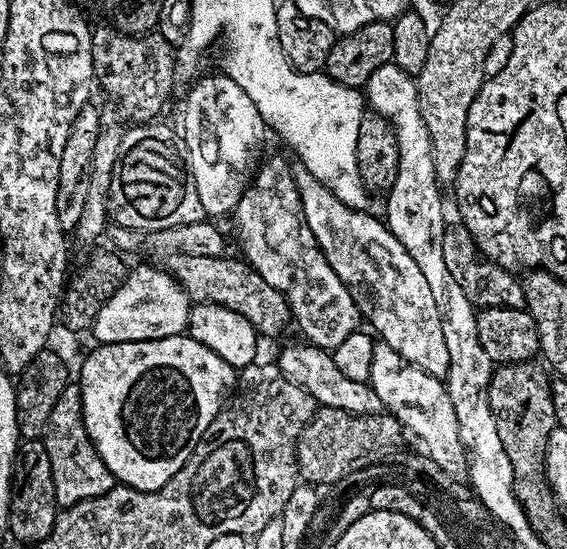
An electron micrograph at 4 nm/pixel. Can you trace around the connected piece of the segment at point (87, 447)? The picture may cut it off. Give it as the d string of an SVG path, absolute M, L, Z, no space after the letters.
M69 382L62 394L58 394L58 402L54 402L54 410L50 410L50 418L44 427L43 441L46 454L50 454L50 470L54 470L54 494L61 509L86 502L86 498L104 496L111 488L117 487L116 477L106 462L102 462L84 428L84 407L79 383Z

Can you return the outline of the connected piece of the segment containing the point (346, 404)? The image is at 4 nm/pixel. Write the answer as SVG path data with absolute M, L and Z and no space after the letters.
M307 342L290 344L280 352L278 367L287 380L304 388L316 399L317 405L326 408L341 408L344 412L353 412L355 416L367 416L381 411L382 405L378 394L374 394L371 383L354 382L354 378L346 378L338 366L334 366L331 351L316 348Z

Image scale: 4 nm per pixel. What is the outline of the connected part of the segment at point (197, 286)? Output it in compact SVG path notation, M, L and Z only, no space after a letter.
M170 253L162 260L165 272L175 276L189 301L196 304L221 304L238 314L242 314L256 327L261 337L276 336L290 324L290 309L270 282L266 282L251 265L243 259L226 260L223 255L216 257L192 257L190 254Z

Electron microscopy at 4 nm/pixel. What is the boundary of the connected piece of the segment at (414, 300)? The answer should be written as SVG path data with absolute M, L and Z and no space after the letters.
M300 166L297 169L294 181L296 192L300 196L300 214L304 217L306 226L310 226L326 262L330 262L334 274L338 274L338 278L342 278L342 282L350 290L363 319L372 323L371 331L376 331L380 335L379 339L398 352L405 362L418 366L433 376L443 377L448 371L448 351L446 342L440 338L440 311L434 302L434 294L430 294L426 277L422 275L422 270L418 270L414 258L410 258L406 246L402 246L402 242L394 238L383 219L375 220L374 217L367 216L367 211L348 208L321 180L314 178L314 174L310 174L307 168Z

